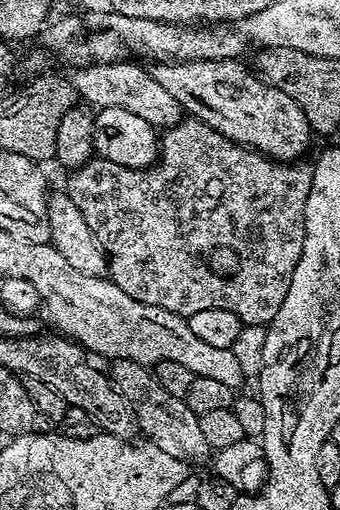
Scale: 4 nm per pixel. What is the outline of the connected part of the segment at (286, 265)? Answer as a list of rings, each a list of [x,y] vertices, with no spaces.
[[[184,118],[180,123],[167,129],[159,137],[160,155],[158,162],[149,168],[127,168],[118,166],[109,160],[93,158],[81,168],[75,169],[66,185],[68,197],[82,210],[82,218],[94,230],[98,242],[108,255],[108,276],[130,298],[134,298],[143,304],[158,306],[162,310],[170,310],[182,317],[198,314],[198,310],[234,310],[238,318],[247,326],[250,324],[269,325],[274,314],[286,302],[286,294],[290,290],[290,282],[294,278],[294,266],[298,266],[298,258],[302,258],[302,246],[304,245],[304,215],[306,214],[306,198],[310,198],[310,186],[312,185],[312,164],[306,162],[281,163],[254,148],[247,148],[236,144],[230,138],[214,131],[202,121],[193,118]]]

